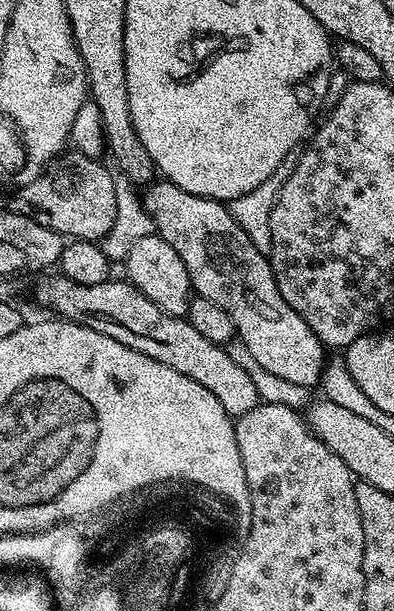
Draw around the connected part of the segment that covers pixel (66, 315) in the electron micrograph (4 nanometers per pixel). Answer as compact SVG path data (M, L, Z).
M49 273L42 279L45 280L37 287L37 299L41 303L46 303L53 310L50 312L54 316L70 323L87 325L87 329L95 329L95 333L115 337L119 345L127 345L127 349L135 349L135 353L143 353L151 357L151 361L159 361L159 365L167 365L167 369L175 369L175 373L183 373L183 377L191 377L191 381L199 381L199 385L207 389L219 405L223 405L226 416L236 417L257 407L259 396L257 396L256 381L225 352L228 350L224 346L207 341L207 337L202 337L195 330L195 325L189 323L188 318L159 309L155 301L148 299L132 283L110 281L103 285L79 285L60 273Z

